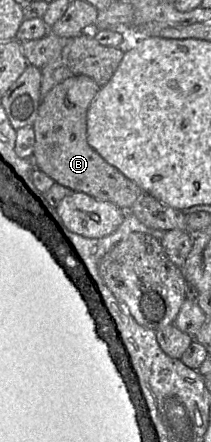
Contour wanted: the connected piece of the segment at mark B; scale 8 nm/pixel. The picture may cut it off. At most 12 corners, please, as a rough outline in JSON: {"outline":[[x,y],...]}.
{"outline":[[69,77],[40,101],[35,167],[128,212],[145,192],[87,142],[100,90]]}

